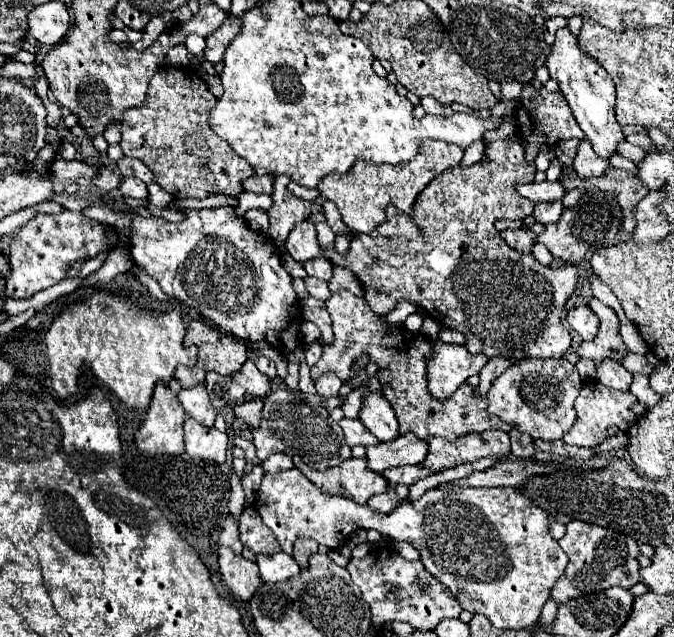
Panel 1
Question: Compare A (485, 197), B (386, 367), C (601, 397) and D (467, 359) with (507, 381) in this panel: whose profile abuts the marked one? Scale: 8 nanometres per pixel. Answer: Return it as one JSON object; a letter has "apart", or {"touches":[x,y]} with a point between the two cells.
{"A":{"touches":[538,358]},"B":{"touches":[496,415]},"C":{"touches":[575,411]},"D":"apart"}

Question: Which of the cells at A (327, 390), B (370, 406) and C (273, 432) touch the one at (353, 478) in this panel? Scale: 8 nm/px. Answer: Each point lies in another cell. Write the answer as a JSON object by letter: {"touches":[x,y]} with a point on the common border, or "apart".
{"A":"apart","B":"apart","C":{"touches":[317,468]}}

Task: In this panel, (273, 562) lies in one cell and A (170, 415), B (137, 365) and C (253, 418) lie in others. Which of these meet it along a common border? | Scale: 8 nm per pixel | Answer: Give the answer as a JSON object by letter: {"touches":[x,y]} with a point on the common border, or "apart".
{"A":"apart","B":"apart","C":"apart"}

